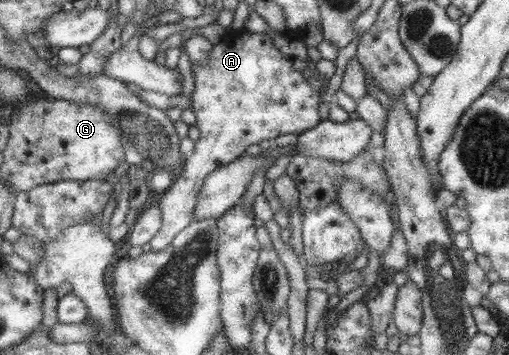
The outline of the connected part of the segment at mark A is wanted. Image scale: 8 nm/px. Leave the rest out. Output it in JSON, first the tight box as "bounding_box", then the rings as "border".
{"bounding_box":[148,30,321,251],"border":[[[234,30],[226,33],[223,40],[219,40],[216,45],[212,45],[207,67],[191,65],[193,91],[191,91],[190,109],[195,114],[196,127],[200,134],[194,141],[194,150],[186,156],[179,174],[175,176],[167,191],[154,197],[161,210],[161,227],[148,241],[152,251],[167,247],[173,237],[193,220],[192,215],[198,200],[199,188],[211,171],[241,156],[245,153],[247,145],[257,144],[263,139],[272,142],[278,135],[286,133],[300,134],[321,122],[317,111],[320,103],[319,92],[311,89],[305,72],[293,70],[292,60],[281,55],[267,34],[263,32],[246,34]]]}

